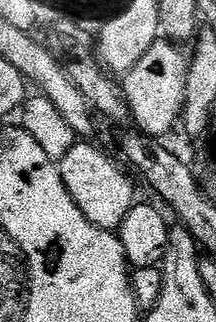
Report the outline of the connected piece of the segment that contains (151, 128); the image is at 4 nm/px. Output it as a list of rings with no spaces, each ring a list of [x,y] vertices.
[[[159,38],[154,41],[153,46],[132,66],[132,70],[125,73],[124,87],[126,90],[126,101],[130,107],[130,115],[137,131],[155,138],[166,138],[166,135],[173,130],[182,119],[182,107],[186,97],[186,79],[188,78],[188,56],[182,53],[177,43],[165,38]]]

